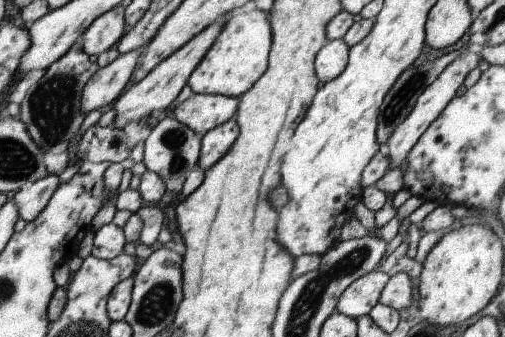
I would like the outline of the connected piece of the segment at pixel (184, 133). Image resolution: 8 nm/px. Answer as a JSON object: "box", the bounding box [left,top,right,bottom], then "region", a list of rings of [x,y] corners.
{"box":[142,117,201,181],"region":[[[173,117],[161,119],[152,127],[142,145],[142,161],[146,170],[156,173],[163,181],[166,179],[184,179],[197,165],[198,155],[200,155],[200,140],[201,135],[178,123]]]}

